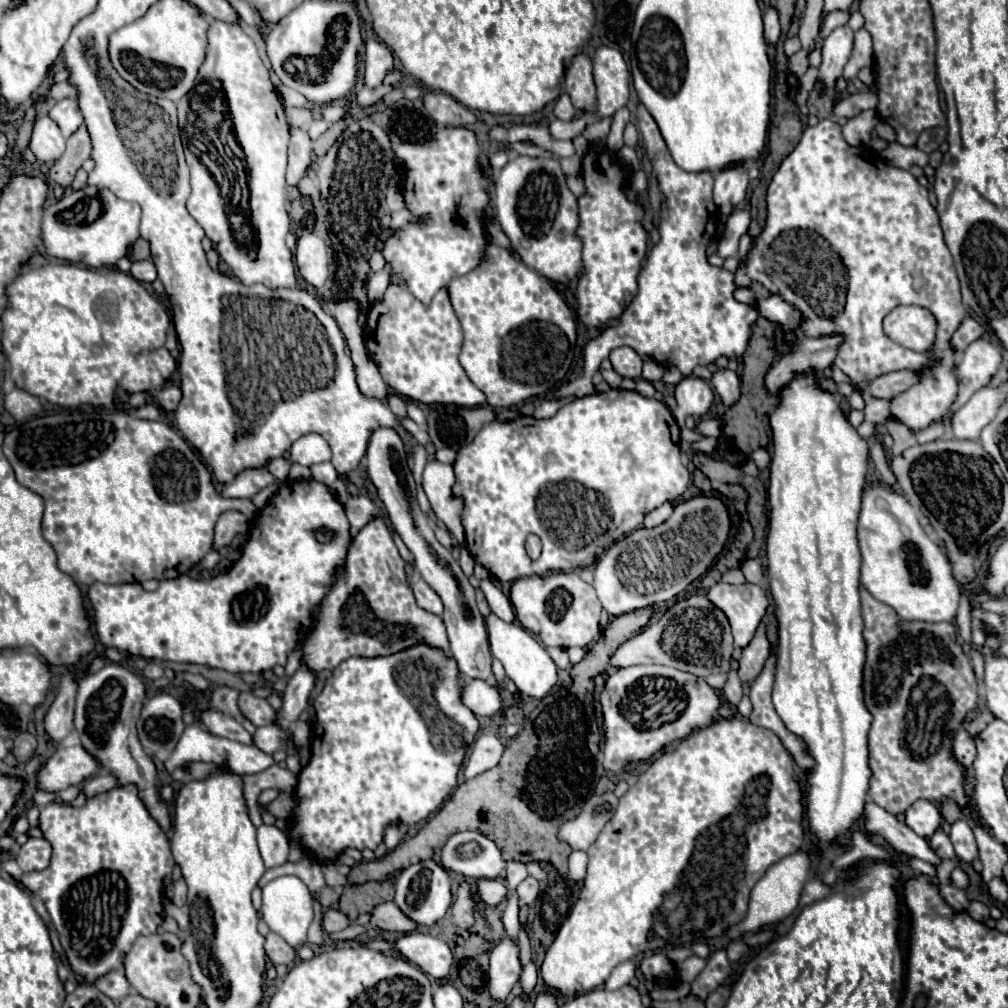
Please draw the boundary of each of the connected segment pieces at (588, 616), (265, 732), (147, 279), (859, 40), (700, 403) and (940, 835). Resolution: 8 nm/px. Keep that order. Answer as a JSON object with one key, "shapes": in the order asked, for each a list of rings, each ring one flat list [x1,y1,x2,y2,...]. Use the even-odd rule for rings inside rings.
{"shapes":[[[576,571,570,573,552,573,552,575,530,575,516,579,510,589,510,601,516,613,516,619,540,637,544,645,552,647,588,647,594,639,600,637,598,621,602,605,594,593,594,587,578,577],[556,593,556,621,550,617,550,607,546,603]],[[272,723,266,727,258,727,254,733,254,745,264,753,276,753,288,743,288,731,280,729,280,725]],[[134,261,130,275,140,281,140,283,152,283,156,281,158,273,156,273,156,265,152,261]],[[862,27,854,35,854,49,852,49,852,57,848,65,844,67,844,79,856,77,856,73,866,65,872,65,872,37]],[[690,375,676,385,676,401,678,401,678,407,674,411,674,417,680,425,684,425,686,415,700,419,708,413,714,401,714,393,708,381]],[[936,829,936,833,930,837,930,847,932,847,942,859,956,859,952,841,950,841,950,837,948,837,942,829]]]}

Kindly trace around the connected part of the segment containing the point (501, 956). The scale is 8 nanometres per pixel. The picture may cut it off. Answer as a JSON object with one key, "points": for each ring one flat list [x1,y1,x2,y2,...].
{"points":[[502,937,490,953,490,971,488,985,496,1001,504,1001,512,991,514,983,522,973,520,963,520,945,512,937]]}

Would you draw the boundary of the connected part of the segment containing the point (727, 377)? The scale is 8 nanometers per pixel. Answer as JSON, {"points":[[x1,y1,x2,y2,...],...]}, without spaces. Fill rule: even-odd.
{"points":[[718,371,712,377,712,385,726,407,736,405,740,399,740,379,734,371]]}

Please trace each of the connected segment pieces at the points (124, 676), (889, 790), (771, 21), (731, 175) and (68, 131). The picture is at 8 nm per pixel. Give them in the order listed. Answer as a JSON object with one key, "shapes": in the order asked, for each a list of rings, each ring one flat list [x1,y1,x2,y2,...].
{"shapes":[[[106,663,100,671,80,677,78,695,76,695,76,715,74,725,82,737,82,745,100,761,102,769,114,771,118,785,134,783,140,791,142,801,146,803,152,817,158,821,164,833,170,831,172,819,170,811,158,795,158,777,152,759,142,751,142,745,136,735,136,721,146,697,146,687,142,679,118,663]],[[860,587,864,639,866,639,866,665,864,665,864,697,866,707,874,721,868,735,870,747,870,791,868,795,876,805,892,815,904,813,914,801,942,801,946,797,964,805,968,797,962,787,964,765,952,757,952,737,964,721,964,715,976,707,976,677,970,665,970,657,962,653,956,639,954,623,924,623,902,621,896,611,878,599,874,599,864,587]],[[768,7,766,13,764,13,764,35,766,35,766,41,770,45,774,45,780,37,780,21,778,21,778,13,776,9]],[[744,165,718,171,714,175,714,203,720,209,720,213,728,217,732,209,744,201,747,189,748,175]],[[62,99,62,101,58,101,52,107,50,117,58,123,58,127,62,129,62,135,66,139,84,123,84,117,80,113,80,107,78,107,76,99]]]}

